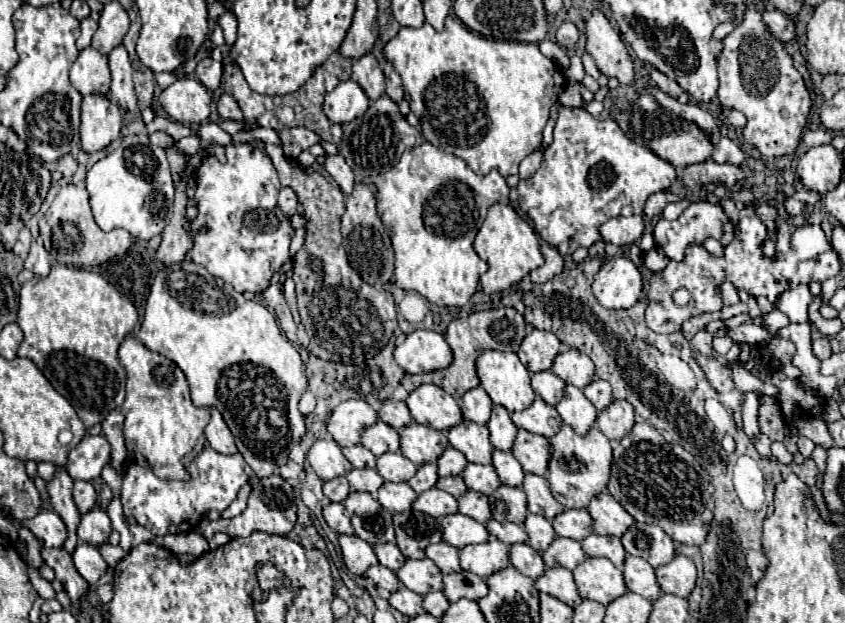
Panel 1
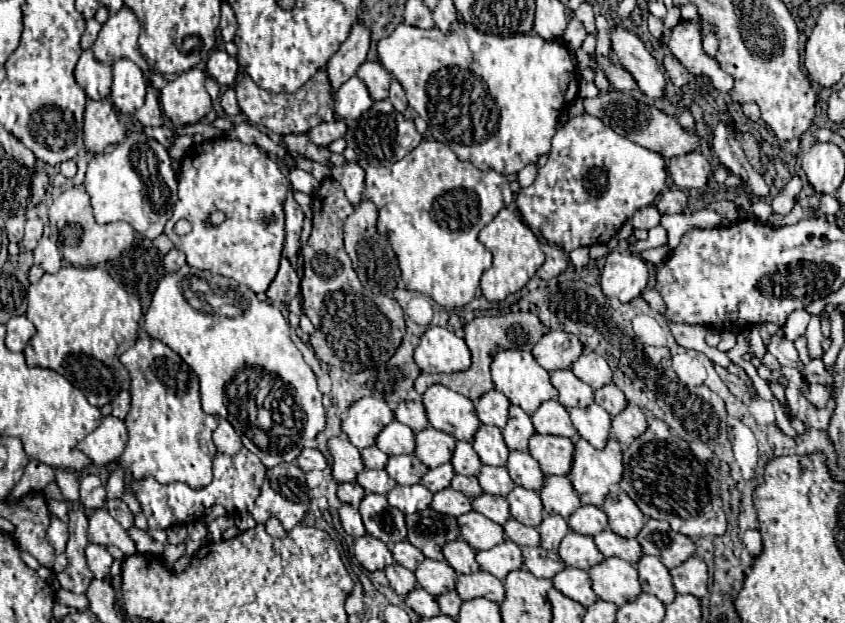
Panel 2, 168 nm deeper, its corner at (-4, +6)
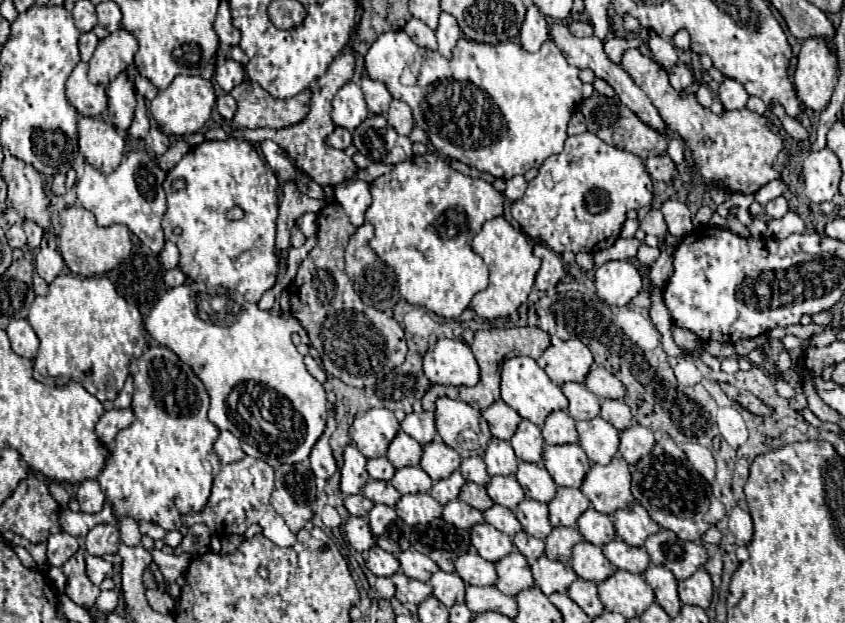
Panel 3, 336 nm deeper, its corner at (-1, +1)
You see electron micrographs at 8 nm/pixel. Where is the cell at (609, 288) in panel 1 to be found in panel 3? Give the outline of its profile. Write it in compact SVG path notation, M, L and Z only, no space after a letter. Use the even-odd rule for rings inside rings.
M606 262L596 268L596 294L610 306L626 306L642 290L642 276L630 262Z

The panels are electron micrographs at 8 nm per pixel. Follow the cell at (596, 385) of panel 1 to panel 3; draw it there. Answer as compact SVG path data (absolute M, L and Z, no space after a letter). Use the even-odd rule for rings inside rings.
M622 398L618 400L602 400L600 404L600 416L610 422L616 430L622 430L622 428L628 428L632 424L632 414L630 414L630 408L626 406L626 402Z

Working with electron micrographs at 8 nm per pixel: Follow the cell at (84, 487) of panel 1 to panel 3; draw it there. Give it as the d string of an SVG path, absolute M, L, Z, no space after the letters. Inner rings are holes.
M84 480L76 492L76 498L80 502L80 510L88 514L96 514L102 510L104 504L104 494L98 486L96 480Z

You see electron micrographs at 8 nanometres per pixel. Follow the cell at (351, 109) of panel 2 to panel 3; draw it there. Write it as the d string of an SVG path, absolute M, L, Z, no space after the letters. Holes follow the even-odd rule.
M344 84L332 100L332 120L336 126L354 130L362 120L368 118L368 108L364 102L364 94L358 84Z

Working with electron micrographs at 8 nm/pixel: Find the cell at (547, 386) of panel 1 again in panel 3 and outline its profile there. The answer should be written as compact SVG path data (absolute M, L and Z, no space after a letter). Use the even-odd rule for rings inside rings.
M566 382L560 386L564 396L568 398L568 414L574 420L590 420L596 418L600 412L600 398L594 396L586 386L578 382Z

